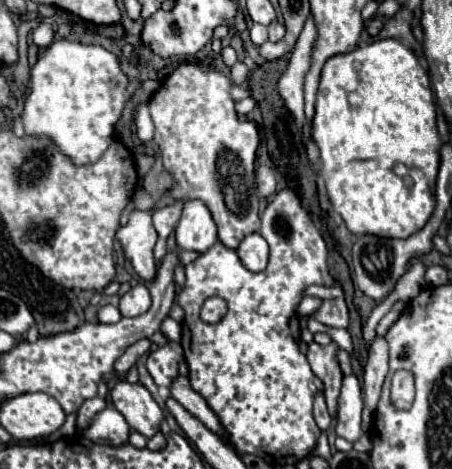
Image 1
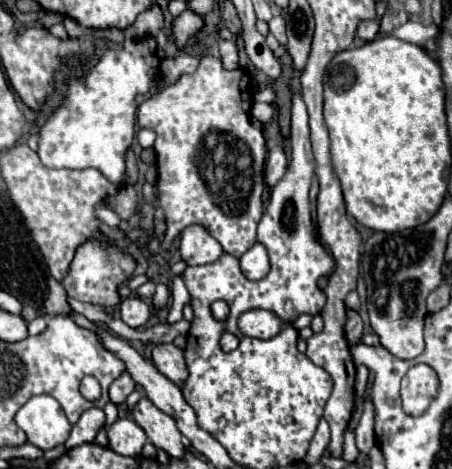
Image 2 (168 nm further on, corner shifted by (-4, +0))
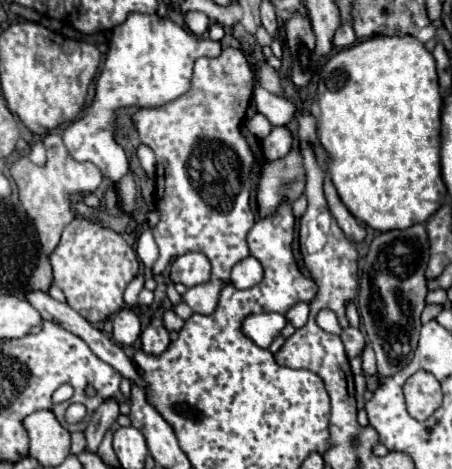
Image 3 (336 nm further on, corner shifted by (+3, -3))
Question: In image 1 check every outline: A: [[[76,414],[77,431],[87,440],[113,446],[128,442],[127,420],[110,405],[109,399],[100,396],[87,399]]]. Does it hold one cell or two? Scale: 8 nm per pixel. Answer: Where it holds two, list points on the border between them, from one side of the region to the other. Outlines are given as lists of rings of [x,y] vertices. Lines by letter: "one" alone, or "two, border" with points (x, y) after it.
A: two, border (109, 404), (99, 410), (90, 419), (88, 424), (78, 431)

